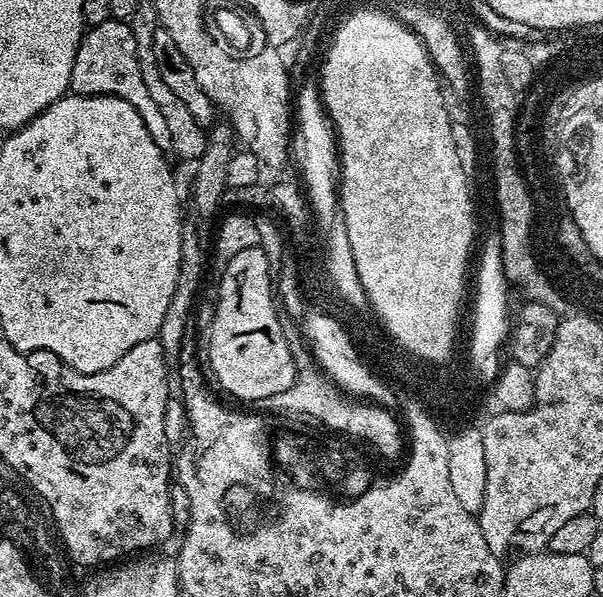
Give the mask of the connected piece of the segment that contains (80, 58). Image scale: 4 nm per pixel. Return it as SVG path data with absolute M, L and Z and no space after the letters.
M112 19L100 25L90 26L84 32L83 39L77 47L69 89L72 94L81 97L110 95L125 99L125 103L132 105L137 115L141 115L149 135L153 135L153 143L157 143L157 147L164 151L170 150L169 127L161 116L157 102L149 96L149 87L145 87L145 79L141 79L135 30L128 22Z

